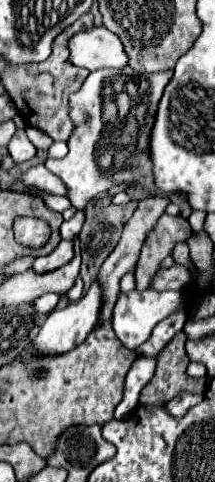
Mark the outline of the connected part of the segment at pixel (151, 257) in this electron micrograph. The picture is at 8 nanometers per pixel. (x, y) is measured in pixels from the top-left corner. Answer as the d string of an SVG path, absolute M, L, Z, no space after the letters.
M162 214L158 218L156 226L152 228L152 232L148 234L148 238L142 244L140 260L138 260L138 266L134 270L134 274L136 274L136 288L138 290L148 288L150 278L156 274L158 264L168 256L168 252L172 250L174 242L188 240L190 234L192 234L190 224L182 216Z

